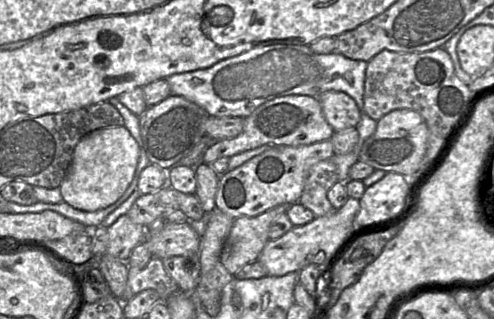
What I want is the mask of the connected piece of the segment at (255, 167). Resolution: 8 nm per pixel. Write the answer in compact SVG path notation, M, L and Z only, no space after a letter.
M331 140L310 145L274 146L220 175L215 197L216 208L236 219L254 217L282 204L294 204L302 195L309 169L322 160L331 159L333 155Z

